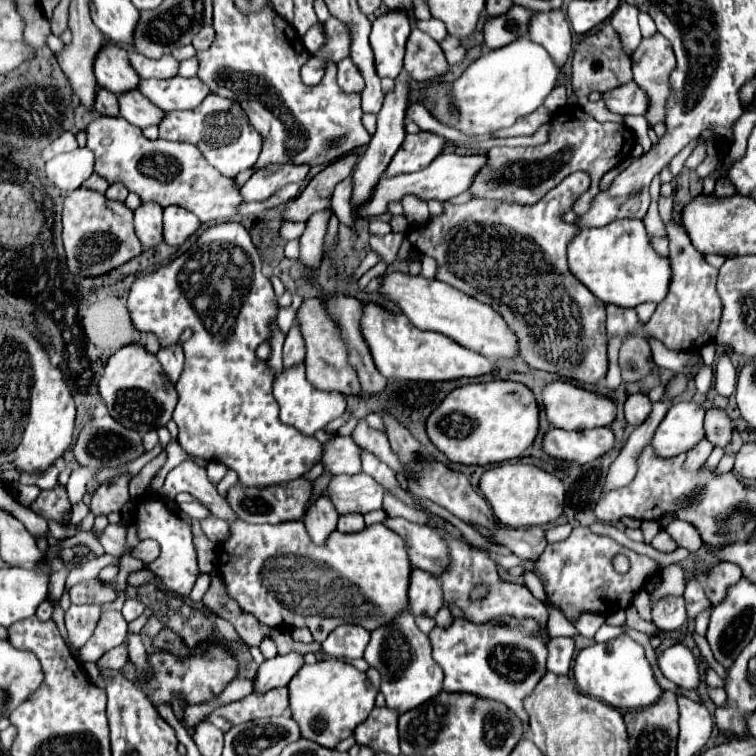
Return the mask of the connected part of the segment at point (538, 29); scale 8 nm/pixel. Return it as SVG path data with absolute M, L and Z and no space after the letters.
M562 11L536 13L530 21L530 39L550 53L558 69L572 53L572 29Z

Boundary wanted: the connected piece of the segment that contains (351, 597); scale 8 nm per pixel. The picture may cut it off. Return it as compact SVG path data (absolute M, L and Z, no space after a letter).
M234 521L230 525L230 533L232 535L222 545L220 553L220 573L226 583L226 591L234 601L238 601L244 613L254 615L268 627L308 627L314 639L322 643L338 625L350 623L372 631L392 621L396 613L404 613L404 609L408 609L408 581L414 567L410 563L404 539L384 523L370 525L360 533L348 535L334 531L326 545L312 543L302 521L288 521L278 525L248 525L244 521Z

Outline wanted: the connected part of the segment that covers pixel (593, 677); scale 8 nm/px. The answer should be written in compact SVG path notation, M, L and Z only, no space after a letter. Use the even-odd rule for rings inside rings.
M618 635L606 643L594 643L584 647L574 661L574 681L580 693L596 697L616 709L642 709L658 701L662 689L654 679L650 663L642 645L628 635Z

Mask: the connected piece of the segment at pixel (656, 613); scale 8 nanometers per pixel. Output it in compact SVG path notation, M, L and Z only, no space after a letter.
M662 597L652 607L652 623L660 629L678 629L686 623L684 597Z

